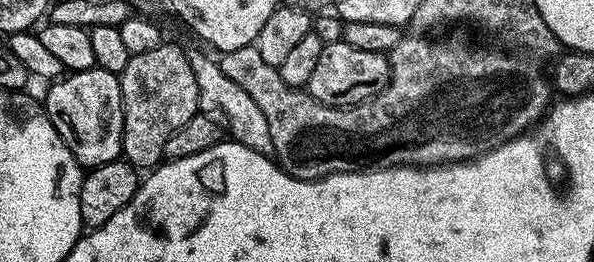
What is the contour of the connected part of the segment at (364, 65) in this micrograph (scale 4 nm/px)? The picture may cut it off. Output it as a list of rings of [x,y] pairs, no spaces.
[[[344,41],[325,43],[312,71],[308,92],[316,100],[329,106],[358,106],[369,102],[390,83],[390,59],[380,51],[370,52],[354,48]]]

